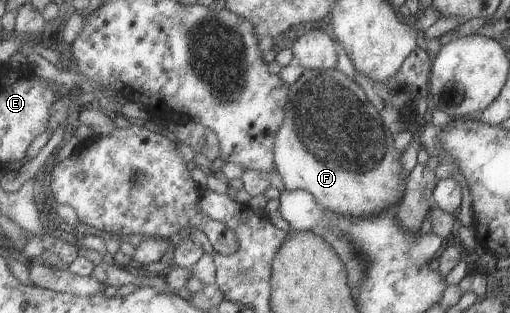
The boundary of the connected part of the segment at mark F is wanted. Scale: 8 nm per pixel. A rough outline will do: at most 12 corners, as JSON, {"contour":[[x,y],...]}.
{"contour":[[337,69],[291,86],[273,161],[332,214],[394,207],[393,134]]}

